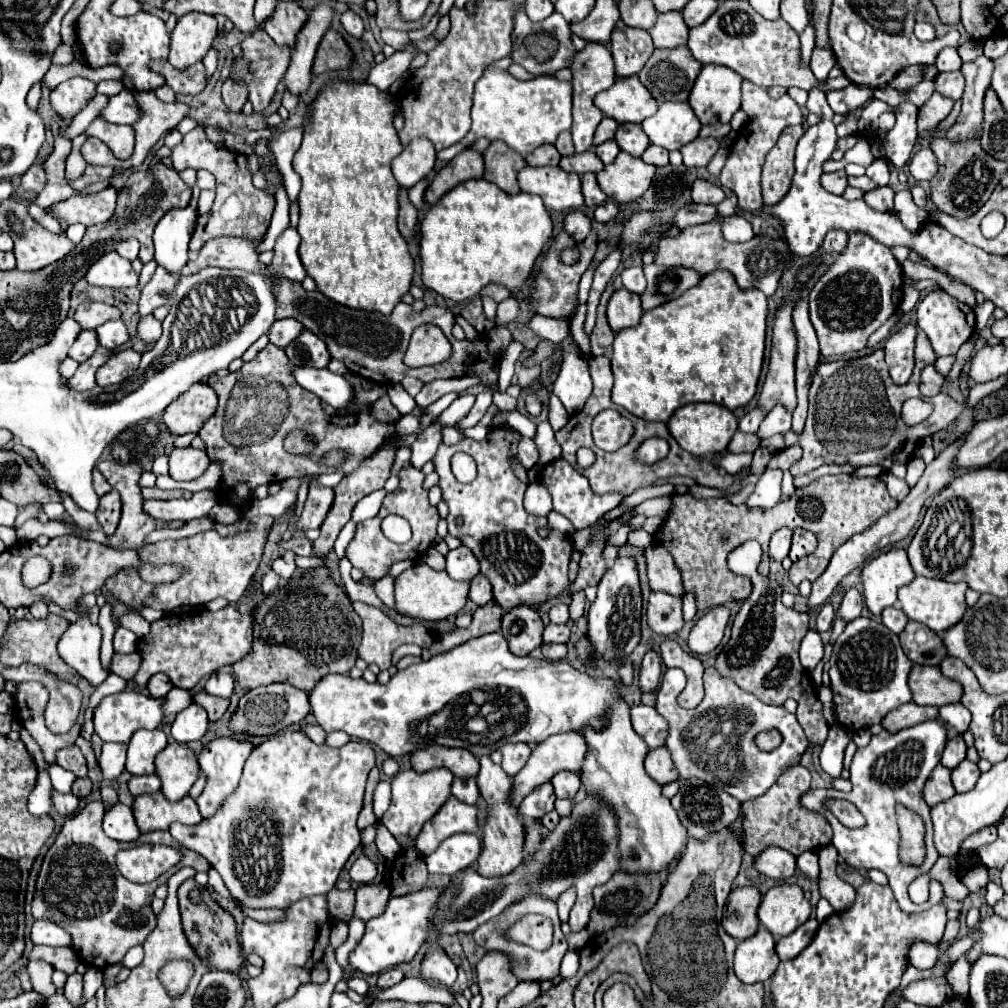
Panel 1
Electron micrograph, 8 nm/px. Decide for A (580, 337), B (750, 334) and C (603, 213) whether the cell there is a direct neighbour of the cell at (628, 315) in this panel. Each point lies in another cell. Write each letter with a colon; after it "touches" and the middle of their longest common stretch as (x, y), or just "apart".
A: apart
B: touches (632, 325)
C: apart

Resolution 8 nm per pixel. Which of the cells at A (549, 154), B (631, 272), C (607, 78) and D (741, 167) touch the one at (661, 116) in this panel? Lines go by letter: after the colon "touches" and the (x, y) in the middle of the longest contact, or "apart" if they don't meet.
A: apart
B: apart
C: apart
D: apart

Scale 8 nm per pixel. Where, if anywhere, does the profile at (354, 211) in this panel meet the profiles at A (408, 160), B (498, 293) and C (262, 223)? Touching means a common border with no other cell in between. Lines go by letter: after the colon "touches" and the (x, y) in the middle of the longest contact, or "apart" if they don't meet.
A: touches (391, 168)
B: apart
C: apart

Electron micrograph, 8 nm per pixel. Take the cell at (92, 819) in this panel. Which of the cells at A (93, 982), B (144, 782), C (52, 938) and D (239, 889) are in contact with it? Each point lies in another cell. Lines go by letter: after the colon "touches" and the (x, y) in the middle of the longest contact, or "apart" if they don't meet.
A: touches (95, 967)
B: apart
C: touches (59, 925)
D: touches (198, 852)

